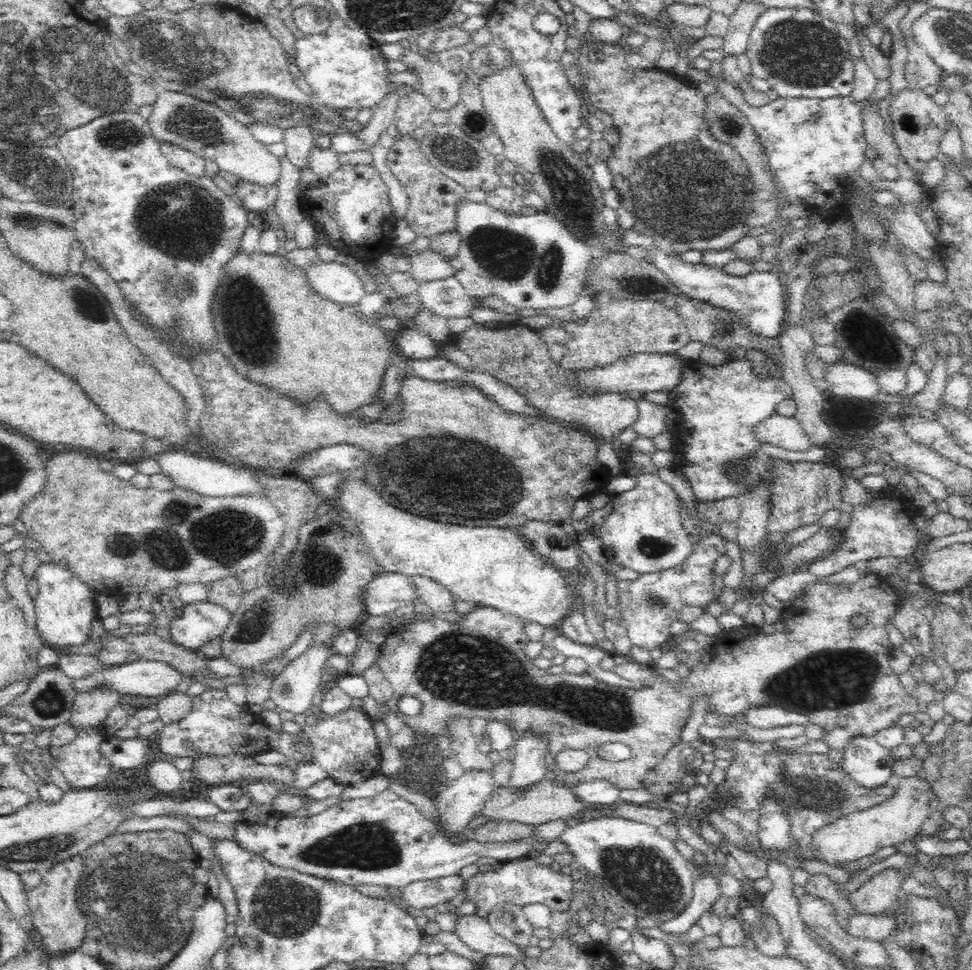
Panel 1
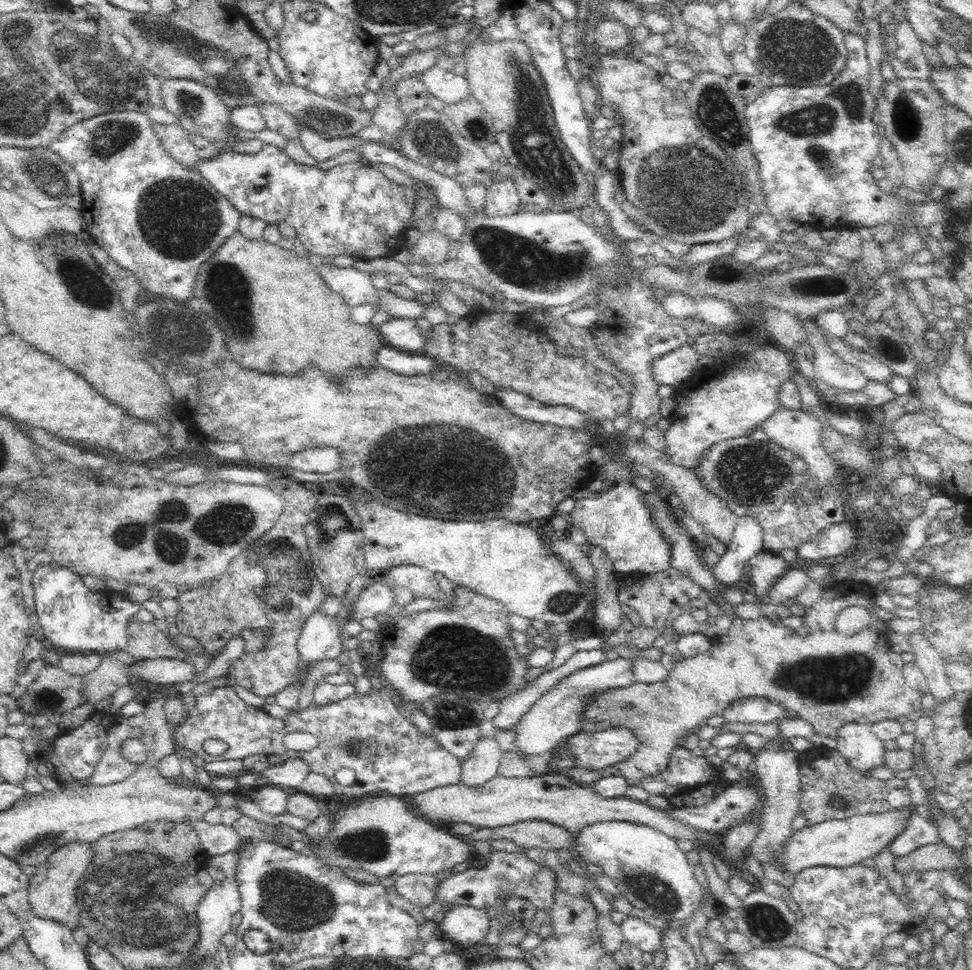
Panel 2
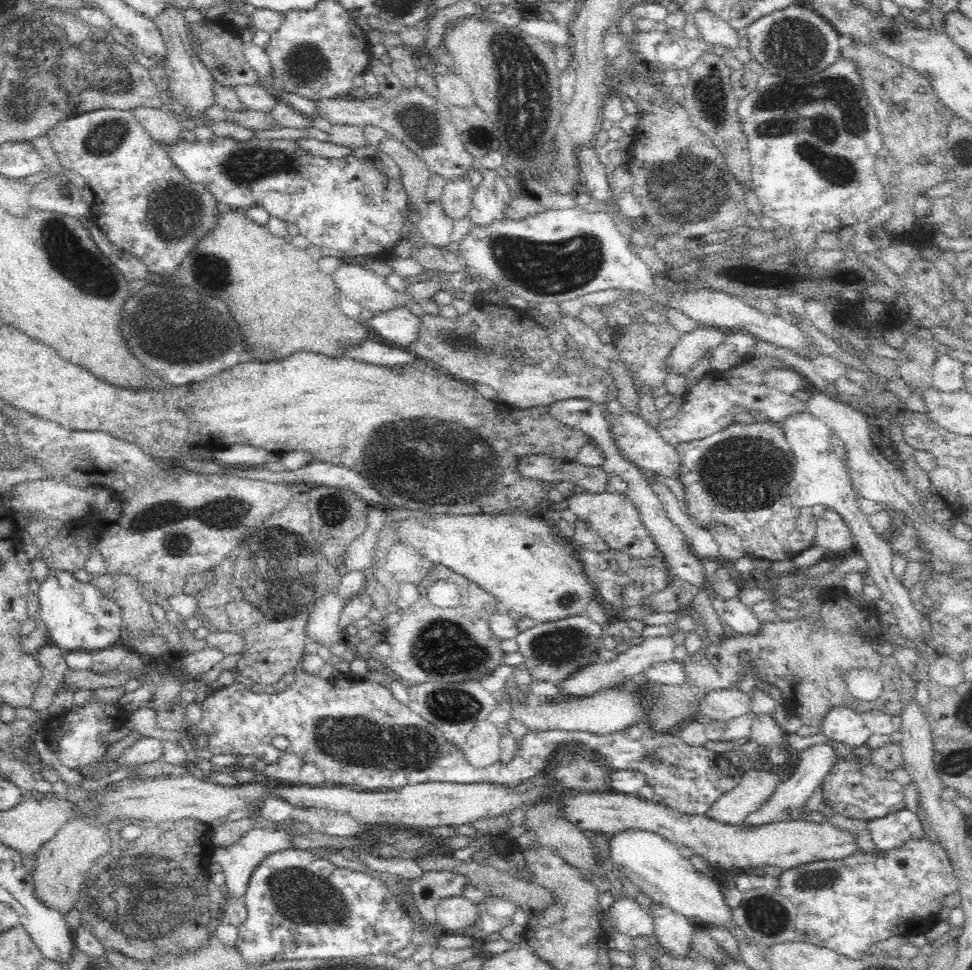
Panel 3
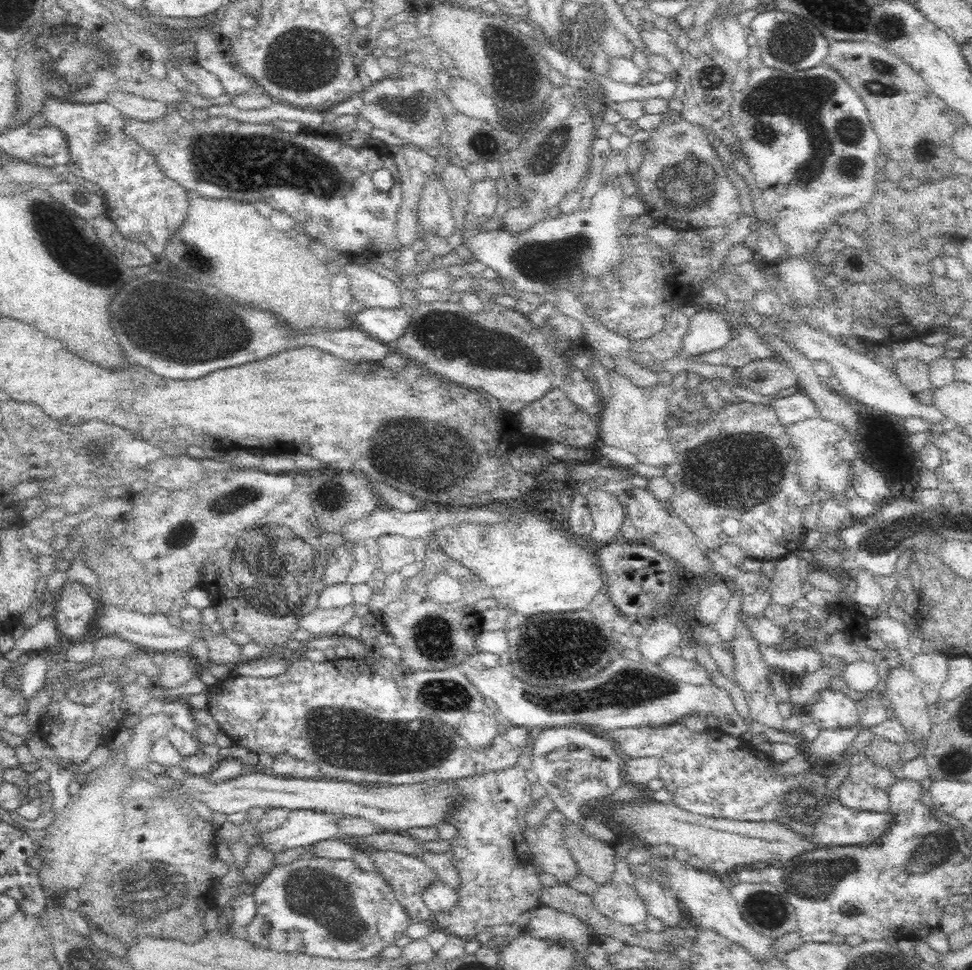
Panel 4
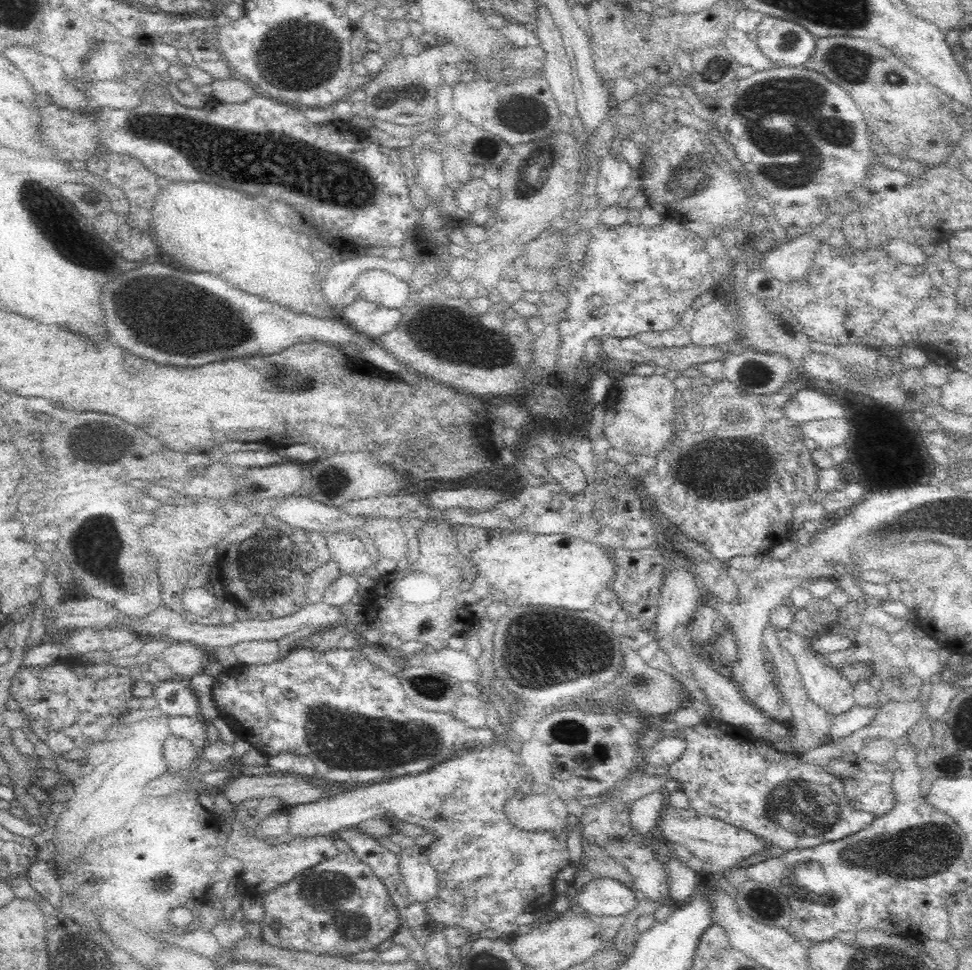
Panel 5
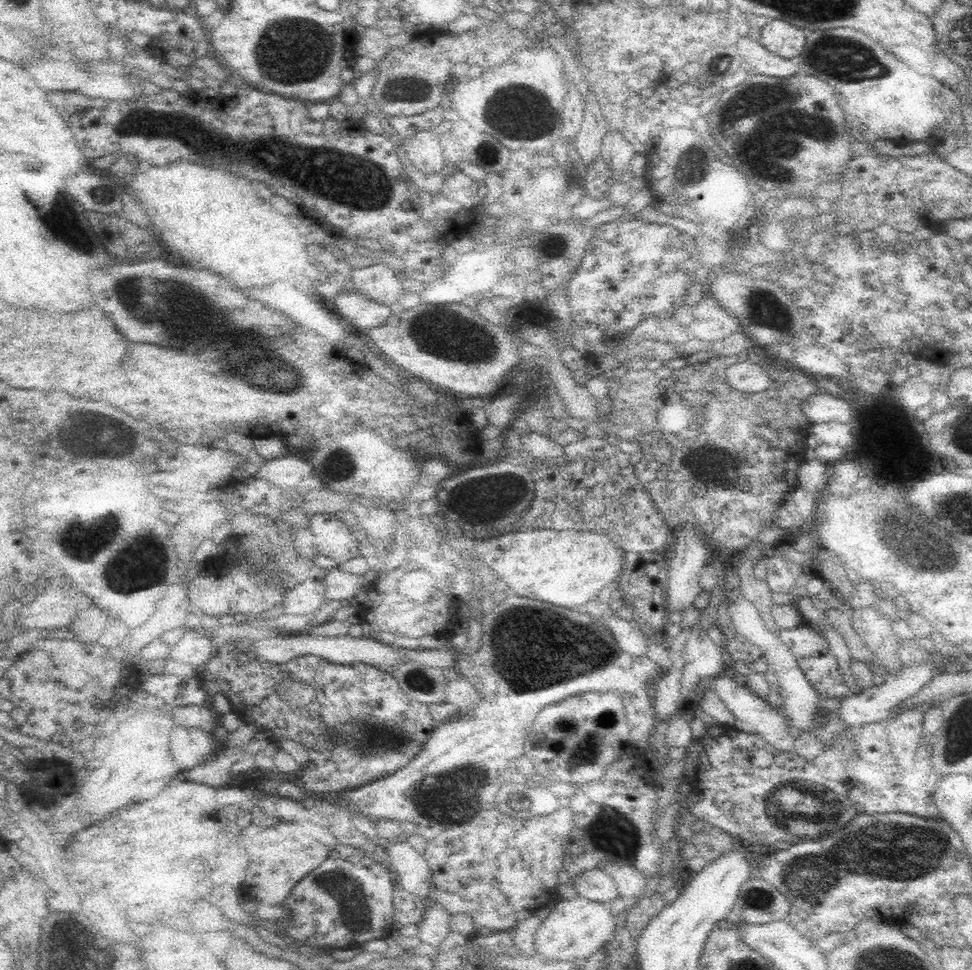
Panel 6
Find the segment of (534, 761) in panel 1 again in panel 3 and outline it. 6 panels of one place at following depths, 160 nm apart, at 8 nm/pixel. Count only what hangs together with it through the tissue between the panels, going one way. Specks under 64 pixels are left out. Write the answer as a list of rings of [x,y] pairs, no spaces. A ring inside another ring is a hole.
[[[670,634],[648,637],[639,645],[632,645],[630,649],[620,653],[614,660],[610,660],[610,662],[597,661],[592,662],[592,664],[586,664],[584,668],[572,674],[570,678],[566,678],[566,680],[562,680],[562,682],[558,682],[556,685],[560,687],[560,691],[566,697],[587,697],[602,689],[621,685],[626,679],[634,678],[636,674],[652,668],[656,663],[674,661],[673,652],[676,646]]]

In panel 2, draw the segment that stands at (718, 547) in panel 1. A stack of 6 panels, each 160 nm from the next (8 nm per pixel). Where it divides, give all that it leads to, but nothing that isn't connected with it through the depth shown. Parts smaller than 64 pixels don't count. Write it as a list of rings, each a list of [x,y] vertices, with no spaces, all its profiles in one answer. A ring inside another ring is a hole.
[[[670,568],[642,577],[636,582],[620,581],[617,595],[622,605],[629,606],[634,612],[638,612],[642,626],[653,628],[657,633],[661,633],[668,625],[666,620],[674,606],[688,609],[690,601],[696,597],[704,597],[704,592],[687,574]]]

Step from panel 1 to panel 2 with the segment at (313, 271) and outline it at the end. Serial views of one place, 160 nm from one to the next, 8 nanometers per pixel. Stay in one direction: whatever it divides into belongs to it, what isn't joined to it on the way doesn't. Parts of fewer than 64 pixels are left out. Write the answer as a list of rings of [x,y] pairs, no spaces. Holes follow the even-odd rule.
[[[320,265],[317,272],[324,283],[338,293],[348,307],[363,304],[378,305],[375,284],[371,274],[354,268],[336,268],[333,265]]]

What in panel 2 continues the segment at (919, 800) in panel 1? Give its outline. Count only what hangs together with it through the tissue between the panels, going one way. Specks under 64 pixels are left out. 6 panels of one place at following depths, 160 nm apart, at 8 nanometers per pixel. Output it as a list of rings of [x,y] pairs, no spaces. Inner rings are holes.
[[[916,806],[884,812],[883,814],[858,815],[844,820],[827,820],[823,823],[806,825],[799,831],[792,831],[790,838],[779,852],[780,865],[786,871],[798,873],[806,868],[832,867],[848,868],[867,858],[873,858],[879,852],[888,850],[888,845],[905,827],[908,817],[916,813]]]

